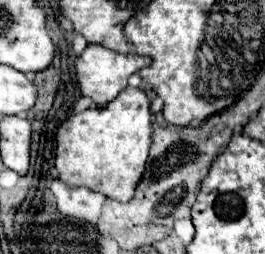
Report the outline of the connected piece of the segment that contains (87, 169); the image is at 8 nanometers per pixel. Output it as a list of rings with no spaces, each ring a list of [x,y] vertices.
[[[127,86],[115,100],[111,100],[105,106],[93,106],[85,112],[73,114],[58,127],[55,150],[55,168],[59,170],[59,178],[69,184],[69,186],[85,186],[89,190],[101,192],[107,198],[127,202],[131,200],[135,186],[139,184],[143,172],[145,172],[145,162],[151,146],[151,132],[153,132],[153,114],[149,110],[151,100],[145,90]]]

